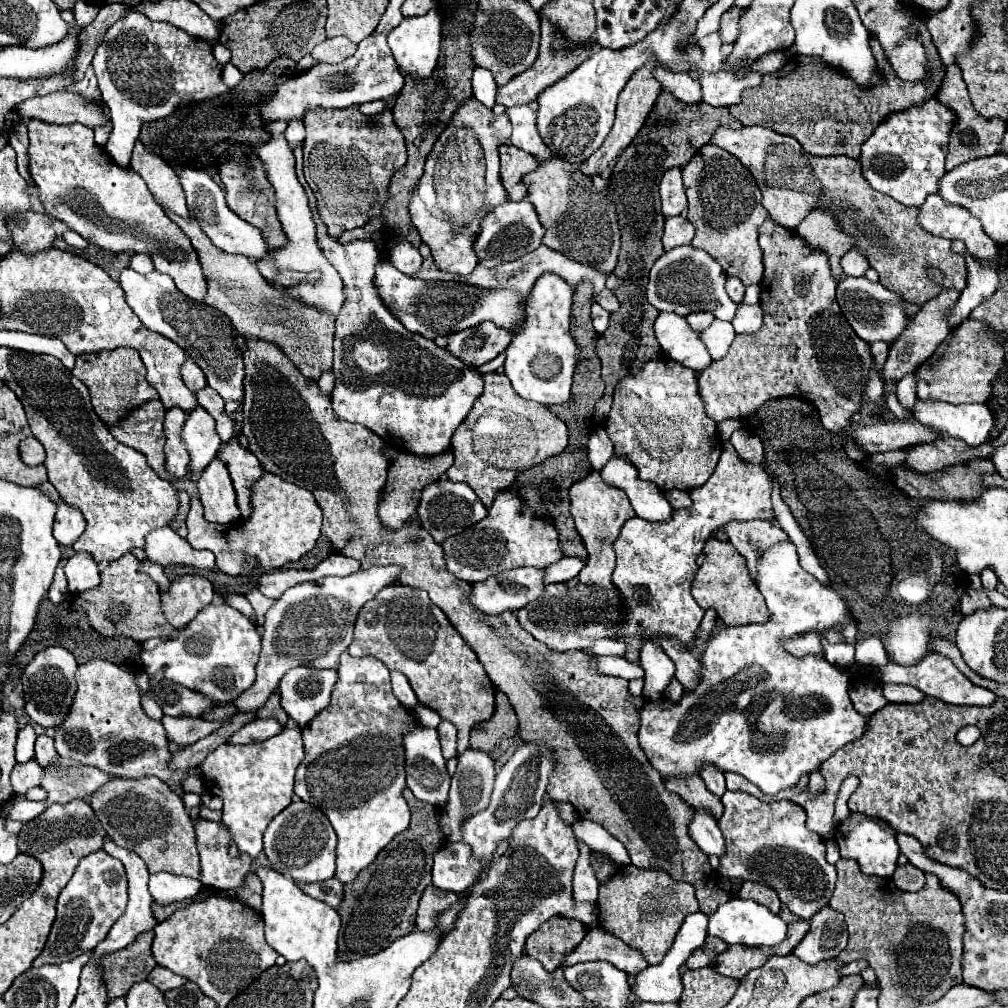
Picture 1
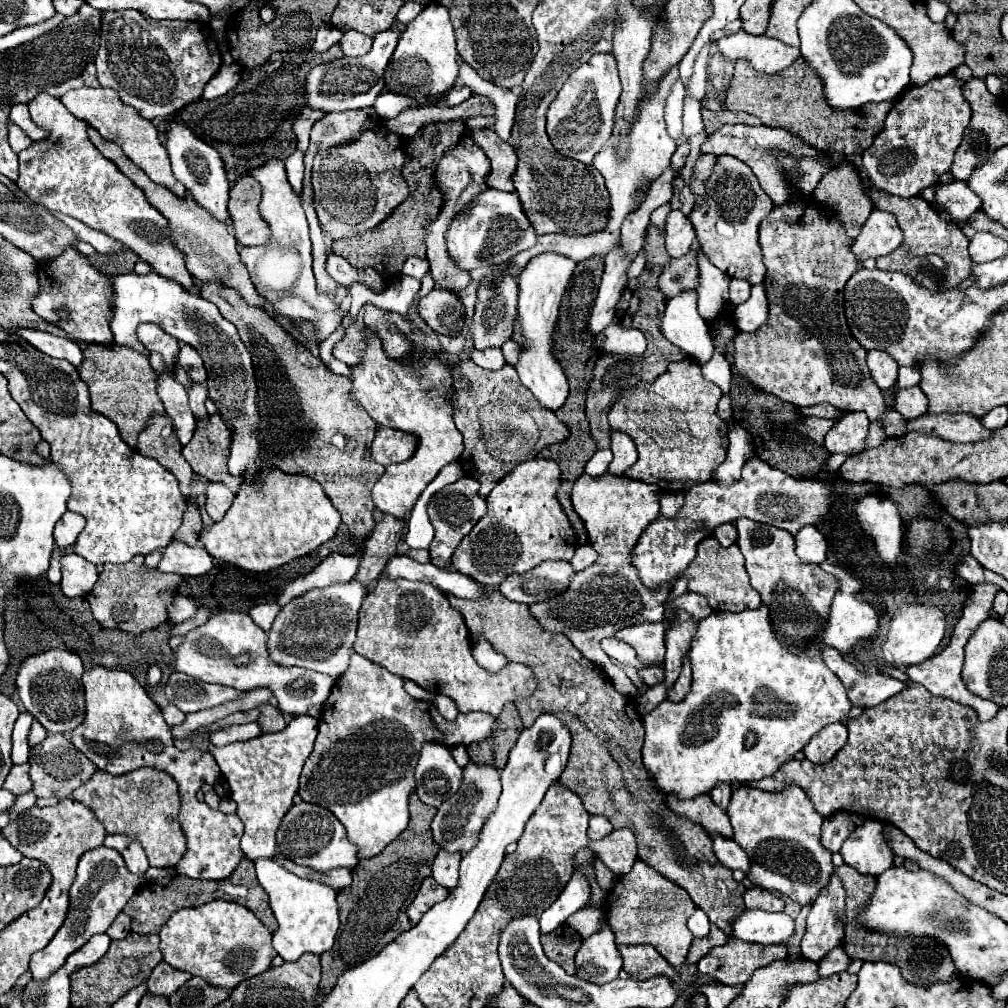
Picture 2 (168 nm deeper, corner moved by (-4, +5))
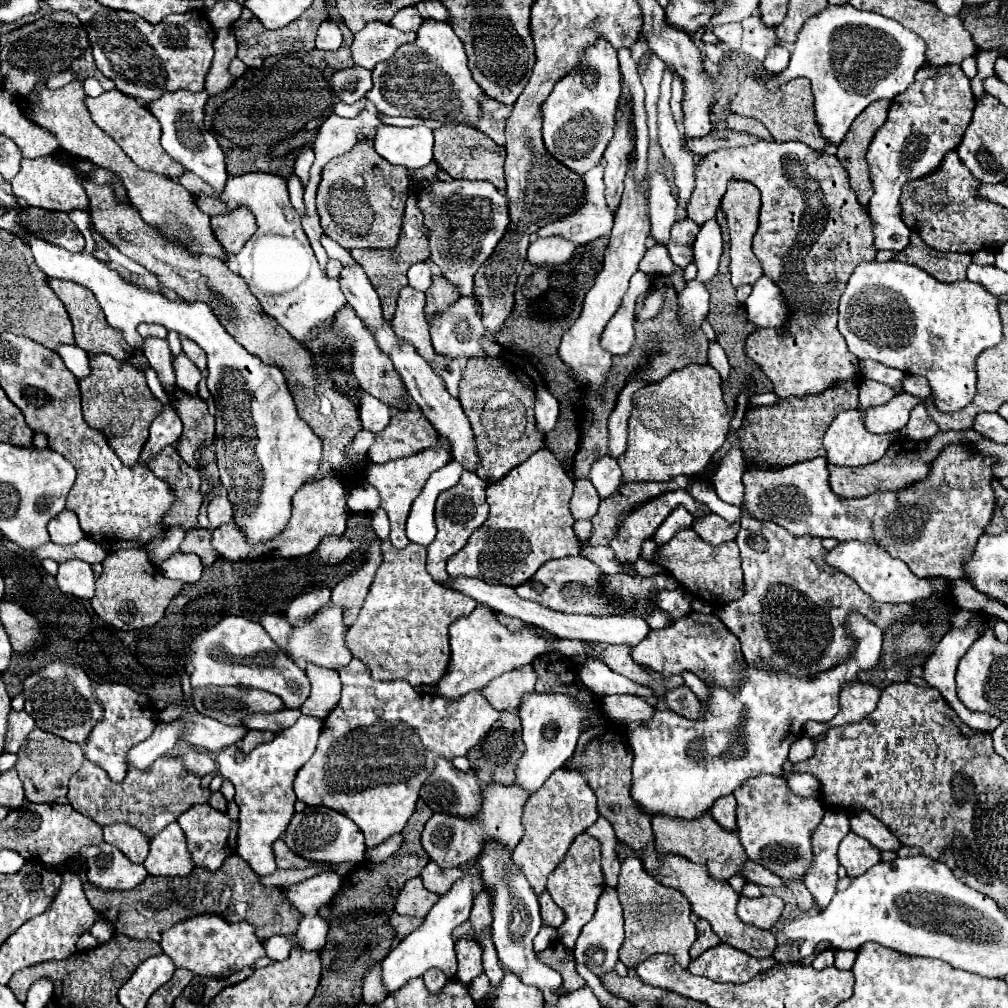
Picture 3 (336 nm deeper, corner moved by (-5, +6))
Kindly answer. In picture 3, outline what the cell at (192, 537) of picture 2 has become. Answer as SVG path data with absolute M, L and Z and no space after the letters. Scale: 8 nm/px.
M194 528L192 532L186 532L186 538L182 540L180 550L196 554L202 560L204 566L210 566L218 558L218 552L212 548L210 540L212 540L212 532L210 530Z

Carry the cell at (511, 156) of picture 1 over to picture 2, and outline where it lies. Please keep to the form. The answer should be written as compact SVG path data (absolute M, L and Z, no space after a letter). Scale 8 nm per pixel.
M475 129L471 131L471 137L475 137L475 143L483 147L487 157L491 157L491 177L487 177L487 185L499 191L515 191L511 177L517 169L519 159L513 145L501 141L497 133L489 129Z

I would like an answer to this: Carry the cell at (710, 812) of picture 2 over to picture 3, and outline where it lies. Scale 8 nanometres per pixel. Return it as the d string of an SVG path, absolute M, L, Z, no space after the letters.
M710 814L702 816L700 820L670 820L664 816L656 816L652 818L652 830L656 838L656 852L660 856L676 854L690 862L704 864L708 868L708 874L714 880L722 882L728 882L732 876L742 876L742 868L748 856L738 840L738 834L720 828L720 824L716 824L716 820Z

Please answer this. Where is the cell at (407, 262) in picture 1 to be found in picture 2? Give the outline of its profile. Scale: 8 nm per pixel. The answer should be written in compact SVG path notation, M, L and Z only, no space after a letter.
M407 257L405 265L403 265L403 273L417 277L417 279L421 279L427 273L427 269L429 269L429 263L425 259L419 259L419 257Z

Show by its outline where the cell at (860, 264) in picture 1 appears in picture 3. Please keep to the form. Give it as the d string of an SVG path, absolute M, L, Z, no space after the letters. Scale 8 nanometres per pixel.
M924 64L916 72L916 80L892 100L888 118L876 132L866 160L872 172L874 196L870 198L868 212L874 222L874 244L878 250L904 250L910 242L910 230L900 220L900 192L908 180L920 178L934 172L944 154L954 150L970 120L976 106L976 98L970 90L970 78L960 66L932 66Z

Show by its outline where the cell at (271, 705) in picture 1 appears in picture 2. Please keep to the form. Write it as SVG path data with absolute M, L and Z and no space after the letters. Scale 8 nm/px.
M265 703L259 711L261 711L261 715L259 715L257 723L261 725L263 733L275 733L275 731L285 729L287 717L279 711L279 707L275 707L275 705L271 705L271 703Z

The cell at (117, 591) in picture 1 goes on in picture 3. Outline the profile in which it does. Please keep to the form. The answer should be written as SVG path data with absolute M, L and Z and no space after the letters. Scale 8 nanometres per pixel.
M144 548L114 550L106 556L102 564L104 564L104 572L96 580L96 594L90 602L94 612L104 622L120 630L138 630L156 624L164 616L170 600L182 588L178 580L168 580L160 572L160 568L148 560Z

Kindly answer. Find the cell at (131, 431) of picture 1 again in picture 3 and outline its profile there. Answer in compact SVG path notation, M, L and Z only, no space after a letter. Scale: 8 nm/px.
M166 446L150 464L148 468L164 480L170 490L176 496L176 502L170 506L170 510L164 514L164 526L174 528L180 526L184 530L192 530L198 526L198 510L202 504L202 494L200 494L200 482L202 476L196 468L188 466L174 446Z

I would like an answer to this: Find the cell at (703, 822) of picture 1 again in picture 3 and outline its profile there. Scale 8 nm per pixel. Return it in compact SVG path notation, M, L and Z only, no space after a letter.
M746 862L744 864L744 878L748 882L754 882L754 884L762 884L762 886L784 886L784 880L780 876L776 876L774 872L766 870L764 866L756 864L756 862Z

